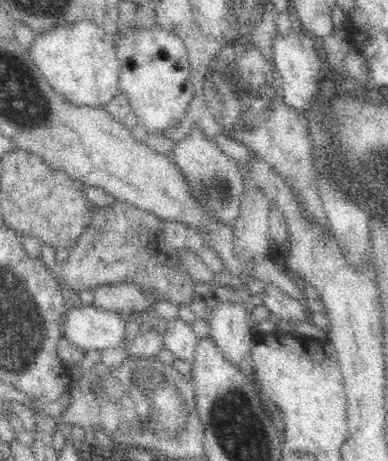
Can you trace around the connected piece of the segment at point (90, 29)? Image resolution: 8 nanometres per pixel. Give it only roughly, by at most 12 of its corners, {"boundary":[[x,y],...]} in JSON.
{"boundary":[[85,18],[39,32],[28,51],[65,100],[118,94],[114,35]]}

